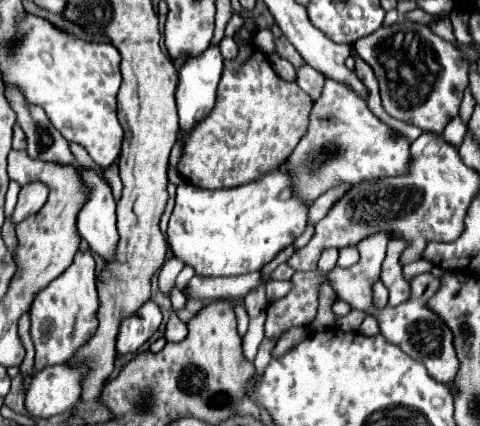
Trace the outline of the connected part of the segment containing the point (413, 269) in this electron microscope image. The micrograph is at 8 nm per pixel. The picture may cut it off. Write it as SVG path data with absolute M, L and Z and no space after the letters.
M418 260L417 262L413 262L411 264L405 265L402 268L403 276L407 281L410 281L413 277L429 272L433 268L433 265L425 260Z

